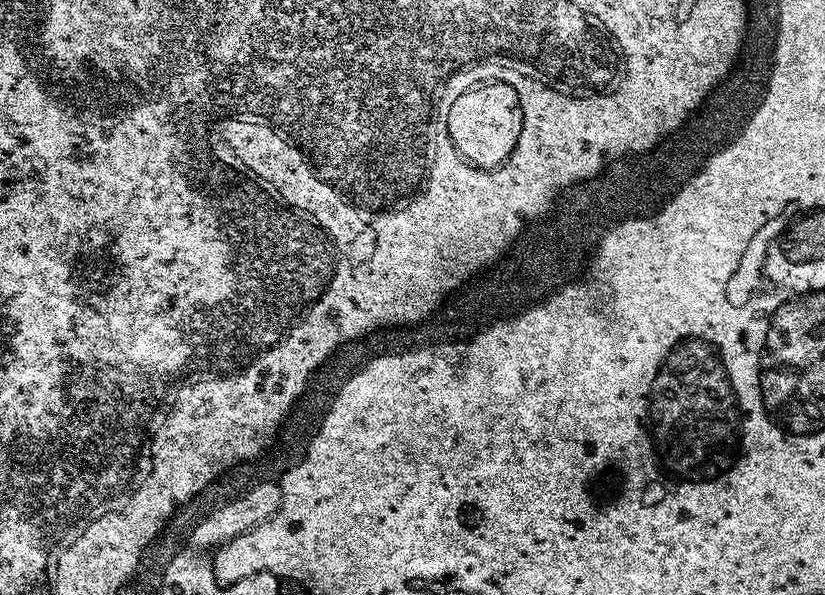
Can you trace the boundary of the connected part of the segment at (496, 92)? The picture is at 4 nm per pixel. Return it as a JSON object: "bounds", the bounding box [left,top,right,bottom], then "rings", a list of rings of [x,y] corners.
{"bounds":[446,82,524,170],"rings":[[[482,82],[462,94],[462,98],[458,98],[454,106],[450,106],[450,118],[446,122],[448,139],[457,152],[467,154],[467,163],[492,170],[499,168],[502,160],[501,157],[488,157],[488,152],[503,153],[505,150],[511,150],[522,134],[523,125],[524,115],[516,85],[503,82]]]}

